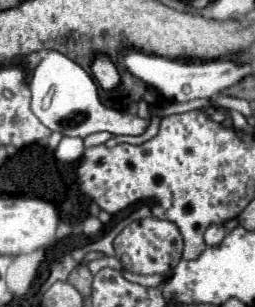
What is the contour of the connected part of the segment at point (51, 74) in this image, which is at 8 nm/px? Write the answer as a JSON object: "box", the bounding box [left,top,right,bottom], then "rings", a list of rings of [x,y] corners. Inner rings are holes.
{"box":[30,51,150,137],"rings":[[[50,51],[34,69],[30,79],[32,89],[32,111],[34,115],[52,131],[58,131],[68,137],[88,137],[90,133],[108,131],[112,135],[142,135],[150,119],[130,115],[126,111],[118,113],[100,103],[94,79],[72,59],[58,51]]]}

